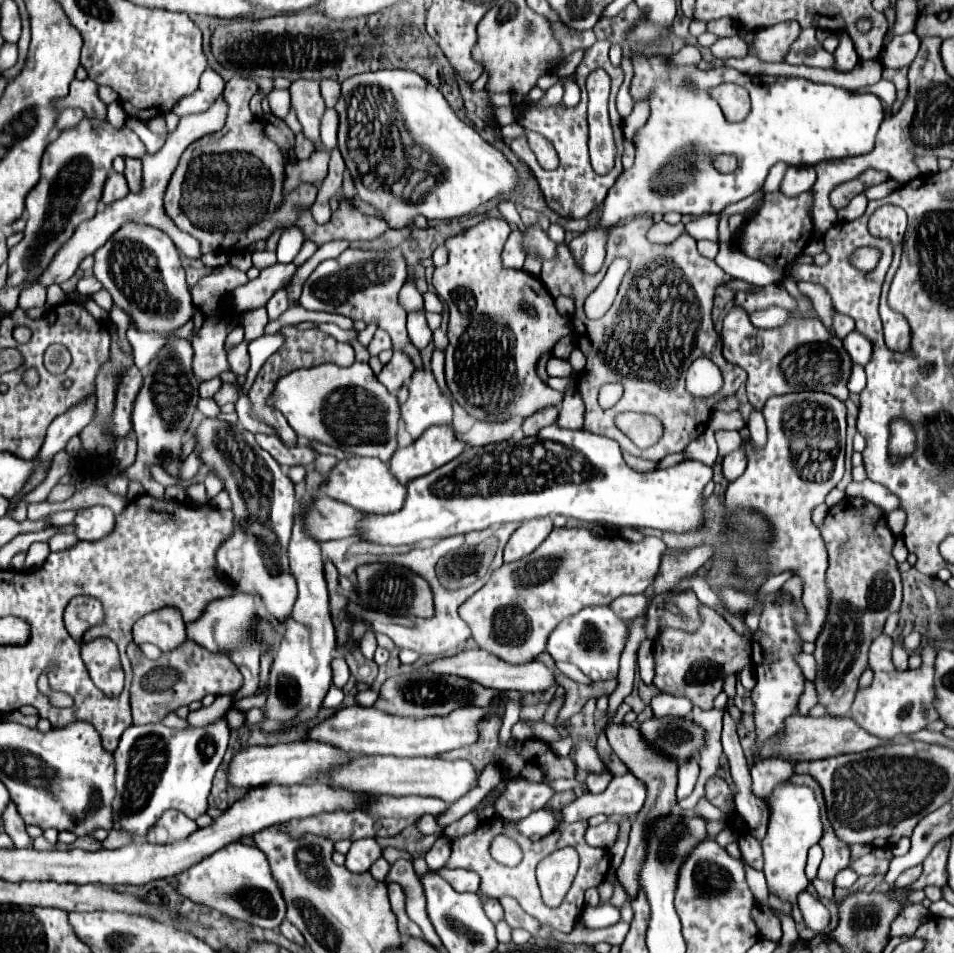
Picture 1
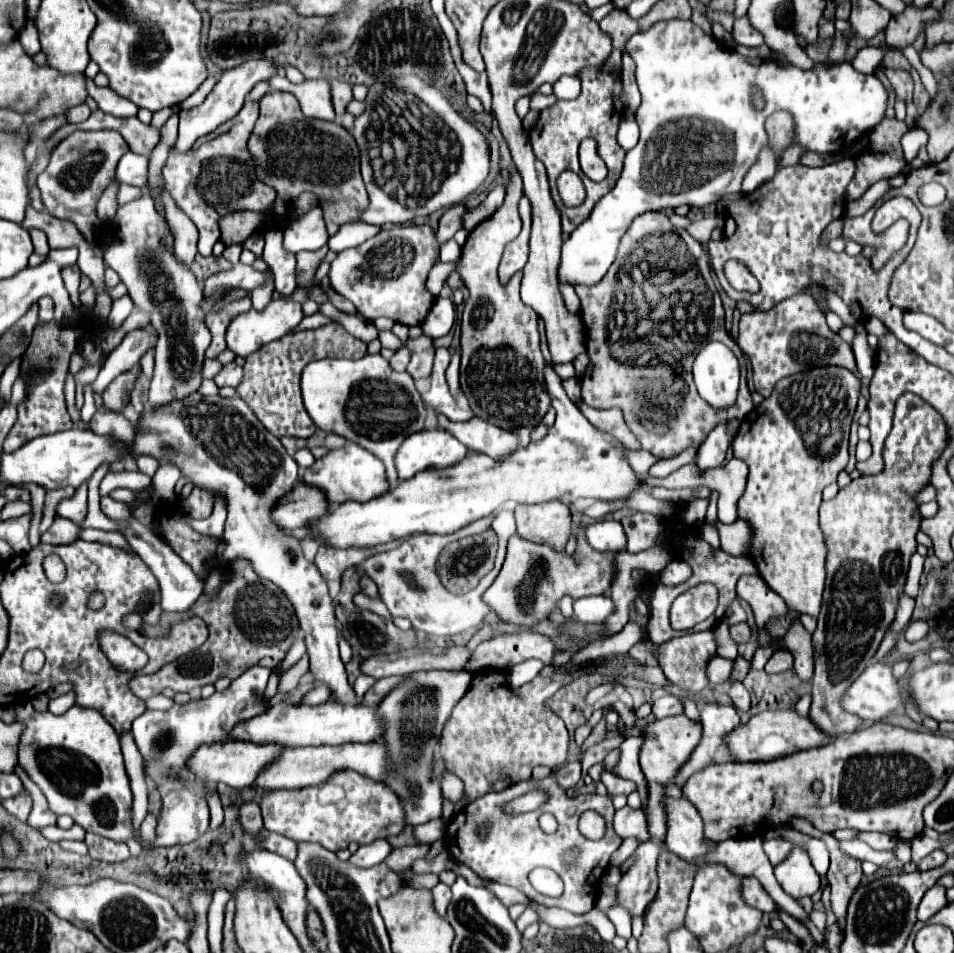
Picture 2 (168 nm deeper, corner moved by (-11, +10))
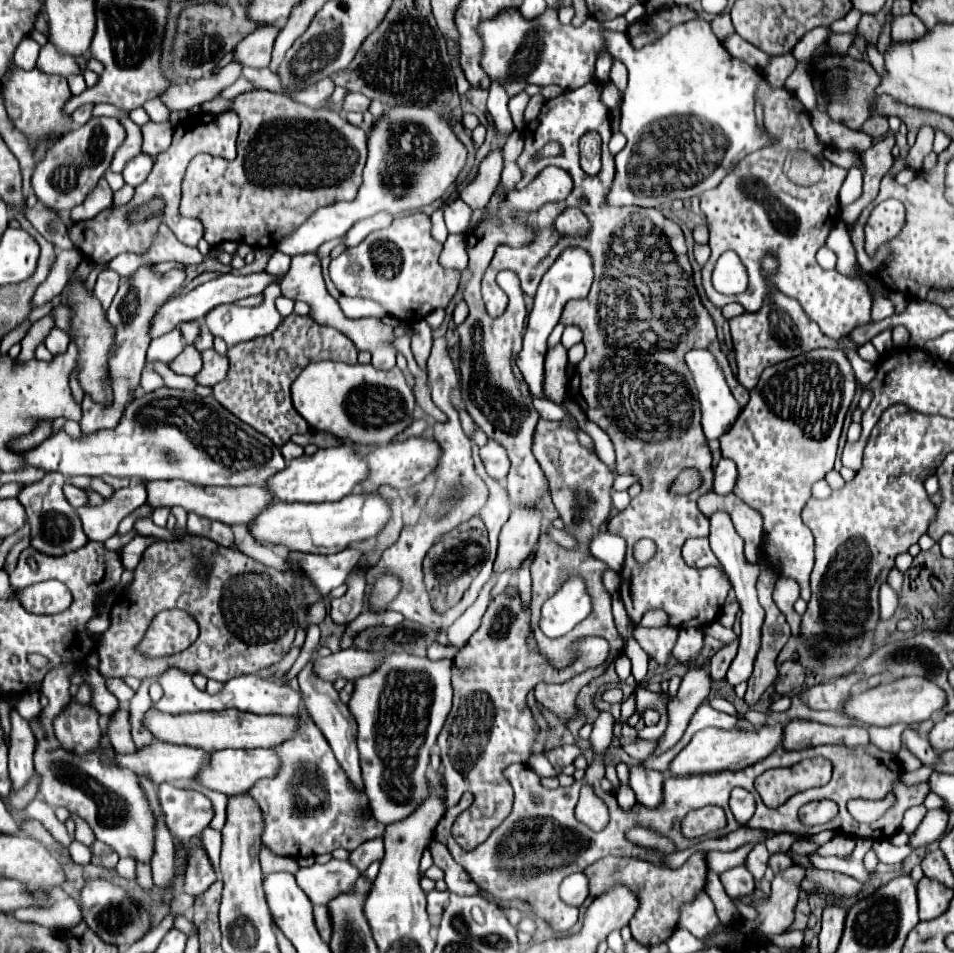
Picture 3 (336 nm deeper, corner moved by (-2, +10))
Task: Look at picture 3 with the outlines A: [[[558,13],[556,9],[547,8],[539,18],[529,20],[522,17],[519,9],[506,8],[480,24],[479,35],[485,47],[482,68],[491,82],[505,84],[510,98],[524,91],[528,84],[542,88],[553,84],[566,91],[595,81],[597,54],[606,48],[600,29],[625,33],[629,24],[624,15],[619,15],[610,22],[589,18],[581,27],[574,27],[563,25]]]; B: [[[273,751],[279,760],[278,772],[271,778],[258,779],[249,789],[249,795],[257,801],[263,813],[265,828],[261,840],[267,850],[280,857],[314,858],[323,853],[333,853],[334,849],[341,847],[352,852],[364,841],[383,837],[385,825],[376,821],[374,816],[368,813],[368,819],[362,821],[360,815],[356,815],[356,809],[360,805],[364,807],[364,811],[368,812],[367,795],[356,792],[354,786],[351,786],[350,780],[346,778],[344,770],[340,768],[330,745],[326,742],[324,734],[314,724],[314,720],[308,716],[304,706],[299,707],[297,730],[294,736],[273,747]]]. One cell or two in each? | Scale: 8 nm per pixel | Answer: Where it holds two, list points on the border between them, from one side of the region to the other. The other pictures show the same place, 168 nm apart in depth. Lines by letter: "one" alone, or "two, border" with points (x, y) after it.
A: one
B: one

